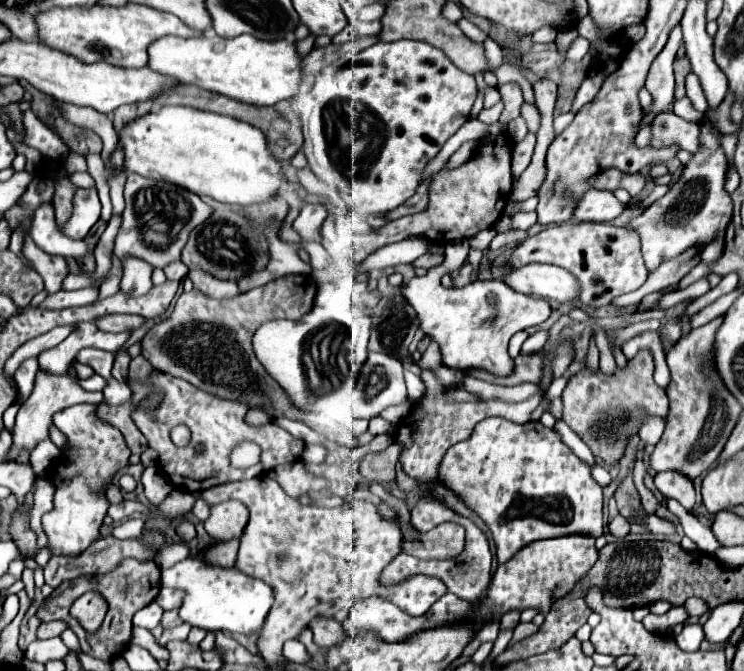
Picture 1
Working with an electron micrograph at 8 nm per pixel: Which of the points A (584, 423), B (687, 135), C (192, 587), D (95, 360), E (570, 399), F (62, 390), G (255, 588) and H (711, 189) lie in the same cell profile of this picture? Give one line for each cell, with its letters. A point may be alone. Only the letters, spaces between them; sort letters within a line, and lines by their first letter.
A E
B
C G
D
F
H

